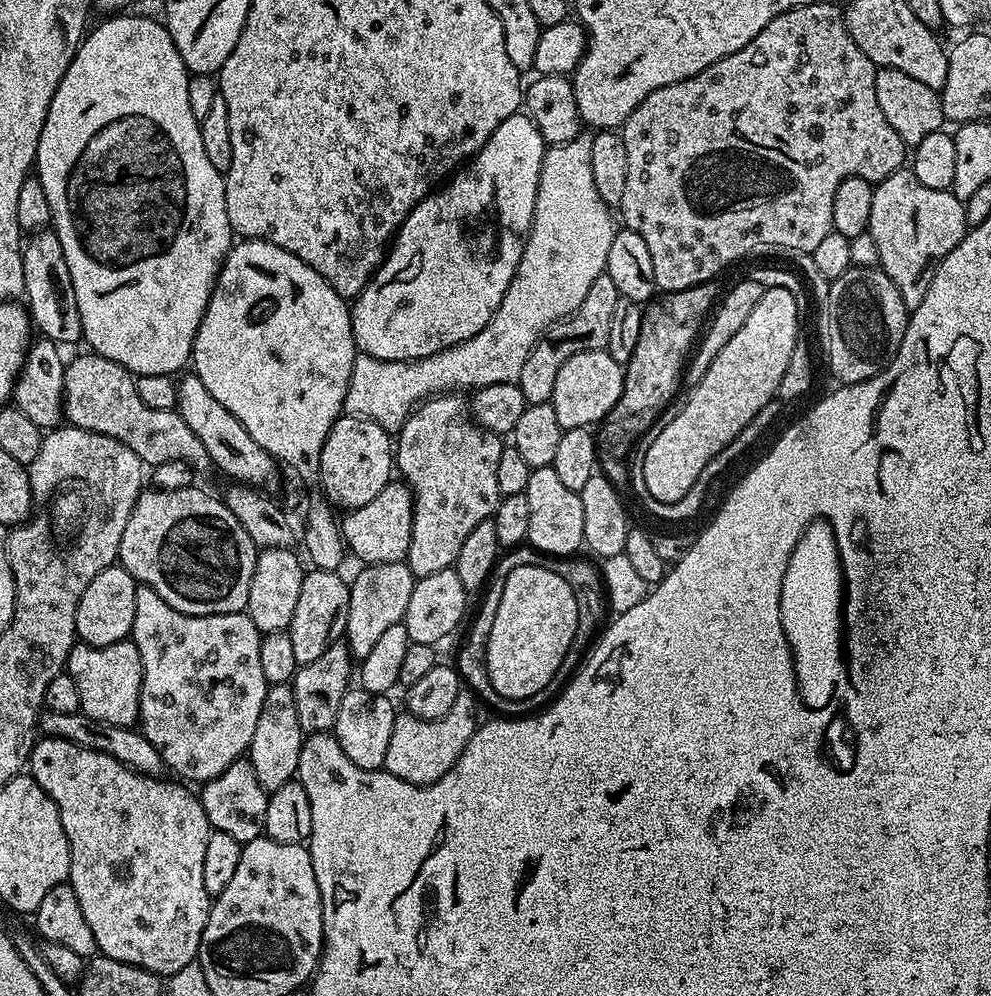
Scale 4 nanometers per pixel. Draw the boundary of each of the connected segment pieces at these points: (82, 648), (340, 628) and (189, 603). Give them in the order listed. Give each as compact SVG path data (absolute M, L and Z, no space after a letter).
M119 640L105 648L91 648L79 642L73 644L66 675L74 678L78 686L80 711L98 722L110 722L110 726L133 727L140 719L140 691L142 690L142 658L133 640Z
M321 568L305 571L302 591L294 606L294 618L286 630L297 665L309 664L322 658L322 654L326 654L326 650L344 631L346 610L350 602L350 584L340 575L339 571L327 572Z
M199 486L178 490L153 487L140 493L126 522L126 530L122 530L118 564L136 579L137 585L154 590L154 594L160 595L162 602L170 602L174 610L191 616L209 616L247 609L257 551L242 522L230 514L219 495L211 496Z

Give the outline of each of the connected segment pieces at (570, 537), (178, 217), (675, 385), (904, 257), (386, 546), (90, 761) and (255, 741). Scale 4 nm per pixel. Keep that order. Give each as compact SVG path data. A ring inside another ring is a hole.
M549 466L533 468L530 482L526 482L524 497L526 507L530 510L527 543L536 551L543 552L552 558L563 558L579 553L579 548L584 544L580 493L567 488L559 480L558 474L554 474L554 470Z
M136 14L109 15L81 40L66 74L62 74L62 82L58 82L58 90L54 90L46 122L42 126L42 138L38 142L34 172L42 182L42 190L46 190L46 202L50 202L52 211L51 227L58 242L62 242L66 266L70 266L70 282L74 282L74 298L78 298L78 314L82 318L83 343L88 343L95 355L118 362L118 366L136 376L170 376L179 373L179 368L191 361L196 331L206 314L216 276L234 243L234 233L226 214L224 177L214 170L210 158L206 158L200 121L194 118L194 110L190 110L190 98L186 94L190 73L174 46L174 38L170 38L167 27L159 19L132 15Z
M716 280L690 286L686 290L657 295L644 308L638 347L624 368L624 385L618 402L595 429L596 463L611 484L624 486L628 480L628 455L648 427L655 424L667 404L682 388L686 361L721 295Z
M910 170L890 174L873 187L867 232L878 245L879 267L898 286L898 294L902 294L902 302L910 310L922 306L942 258L962 242L969 227L964 201L950 190L922 186Z
M389 482L382 494L374 498L374 502L366 502L366 506L345 511L339 526L347 551L351 555L353 552L361 560L361 565L407 561L413 526L411 488L403 482Z
M44 736L37 739L32 746L30 757L30 775L36 779L38 786L50 794L50 798L58 806L58 814L62 818L62 830L66 830L66 838L70 846L70 870L67 883L72 885L74 894L78 894L78 903L82 905L82 915L85 916L90 930L94 933L94 942L103 955L114 958L118 962L133 964L147 972L154 972L161 978L169 978L182 970L188 963L195 961L200 954L202 930L206 930L210 897L206 886L202 886L202 862L206 855L208 841L208 819L206 810L202 810L199 795L191 792L183 783L171 784L168 778L143 776L134 769L126 767L122 762L110 758L110 754L102 754L98 750L90 750L78 746L74 742L66 742L57 736Z
M291 683L271 685L266 694L266 702L262 702L254 738L250 738L250 746L246 753L246 759L254 766L254 774L258 774L258 782L262 782L268 793L278 790L278 786L286 786L286 782L290 782L296 776L298 754L302 754L305 735L298 722L298 706L294 706L294 690Z

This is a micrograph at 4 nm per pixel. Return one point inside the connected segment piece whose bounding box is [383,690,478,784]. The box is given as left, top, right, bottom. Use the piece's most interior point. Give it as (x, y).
(420, 751)

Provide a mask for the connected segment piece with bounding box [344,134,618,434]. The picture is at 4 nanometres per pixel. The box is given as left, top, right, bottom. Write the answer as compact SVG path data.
M580 134L576 139L572 141L568 141L565 144L557 144L555 146L549 147L547 151L545 151L544 157L542 158L542 174L538 178L538 196L536 201L534 202L534 218L532 219L532 228L528 232L528 238L524 242L524 249L522 250L522 258L518 262L518 270L514 274L514 278L510 282L510 286L506 290L506 294L502 298L502 302L498 306L498 310L494 314L494 318L490 318L490 322L486 322L486 326L483 330L479 332L477 336L474 338L470 338L466 342L462 342L461 344L455 344L454 346L450 346L446 350L442 350L438 354L430 354L426 358L422 358L421 360L379 360L378 358L374 358L373 356L365 356L363 354L357 355L356 361L354 362L354 370L350 370L350 386L346 386L346 398L344 399L344 412L350 416L361 416L362 418L366 418L370 422L376 422L378 426L382 426L382 430L386 430L389 434L399 433L401 426L406 422L406 418L409 414L411 414L413 408L416 407L417 404L424 403L425 400L433 397L439 396L441 394L452 394L457 390L464 390L460 388L468 388L467 390L475 390L478 388L485 388L486 386L494 386L498 382L506 382L507 384L514 384L519 381L520 375L522 374L522 366L526 362L526 358L530 358L530 350L534 350L534 346L537 342L539 342L540 337L544 335L545 332L548 331L549 326L555 324L557 320L561 320L562 318L566 318L570 314L574 314L574 310L578 310L578 306L582 306L582 298L586 298L586 293L590 290L591 284L594 282L594 278L598 278L599 276L605 275L604 267L606 266L606 254L610 254L610 242L614 242L614 238L616 237L618 228L617 225L612 225L612 216L614 220L614 212L609 204L606 202L602 202L602 198L598 196L598 190L594 186L594 170L590 170L590 146L592 145L591 139L584 134Z

